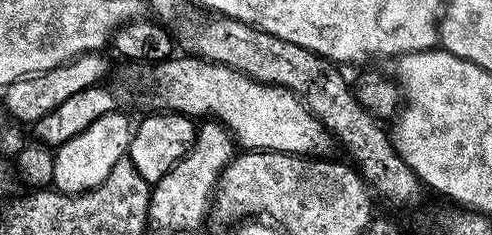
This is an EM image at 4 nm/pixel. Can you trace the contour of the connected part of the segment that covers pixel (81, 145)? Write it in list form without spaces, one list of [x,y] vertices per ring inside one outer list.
[[[122,112],[105,114],[100,116],[100,120],[88,124],[88,128],[80,132],[80,136],[72,136],[72,140],[54,150],[56,172],[53,189],[62,194],[83,194],[84,191],[99,186],[108,176],[108,172],[112,172],[116,160],[127,157],[131,133],[132,122]]]

